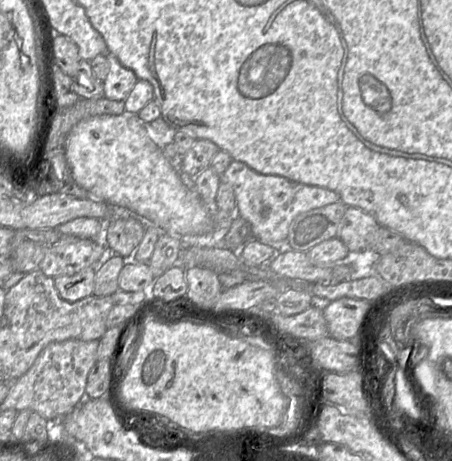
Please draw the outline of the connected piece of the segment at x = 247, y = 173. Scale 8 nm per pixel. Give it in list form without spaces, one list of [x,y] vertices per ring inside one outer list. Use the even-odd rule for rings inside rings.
[[[236,160],[221,175],[221,181],[232,187],[236,199],[235,215],[248,225],[252,239],[267,244],[286,240],[289,227],[298,215],[340,201],[340,195],[331,189],[297,183],[281,176],[260,174]]]

